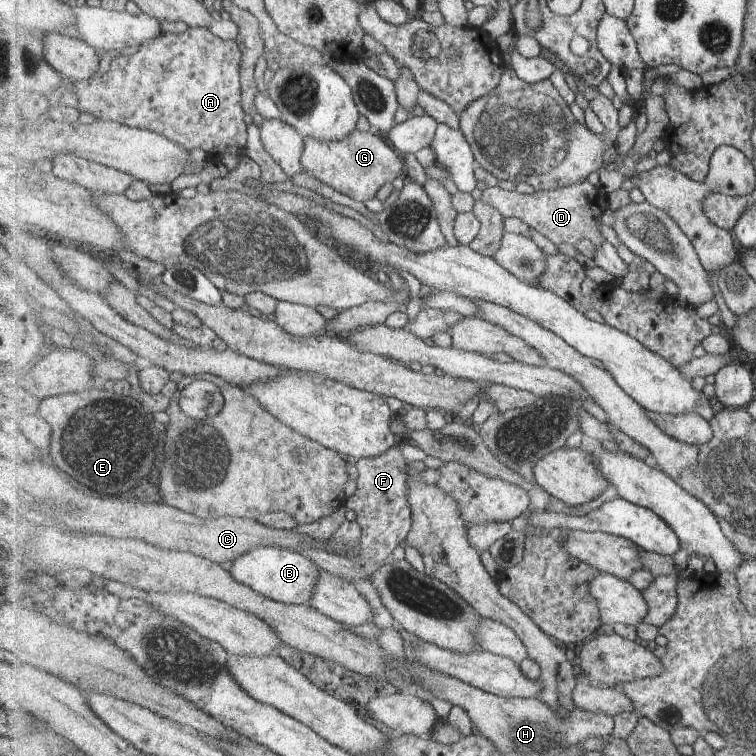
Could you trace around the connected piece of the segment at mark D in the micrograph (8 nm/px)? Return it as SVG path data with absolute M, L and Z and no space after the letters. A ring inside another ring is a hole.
M587 181L567 186L567 188L559 188L559 190L536 190L533 194L523 194L500 187L487 187L483 198L491 206L495 206L505 218L521 218L529 227L540 232L555 246L559 246L561 242L573 245L581 240L589 240L598 247L606 242L601 234L605 196L601 196L601 192Z

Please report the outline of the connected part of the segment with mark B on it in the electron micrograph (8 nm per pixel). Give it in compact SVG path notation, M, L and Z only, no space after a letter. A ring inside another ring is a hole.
M277 547L257 548L234 560L230 568L235 580L251 586L263 596L288 605L310 605L317 590L321 568L301 551Z

